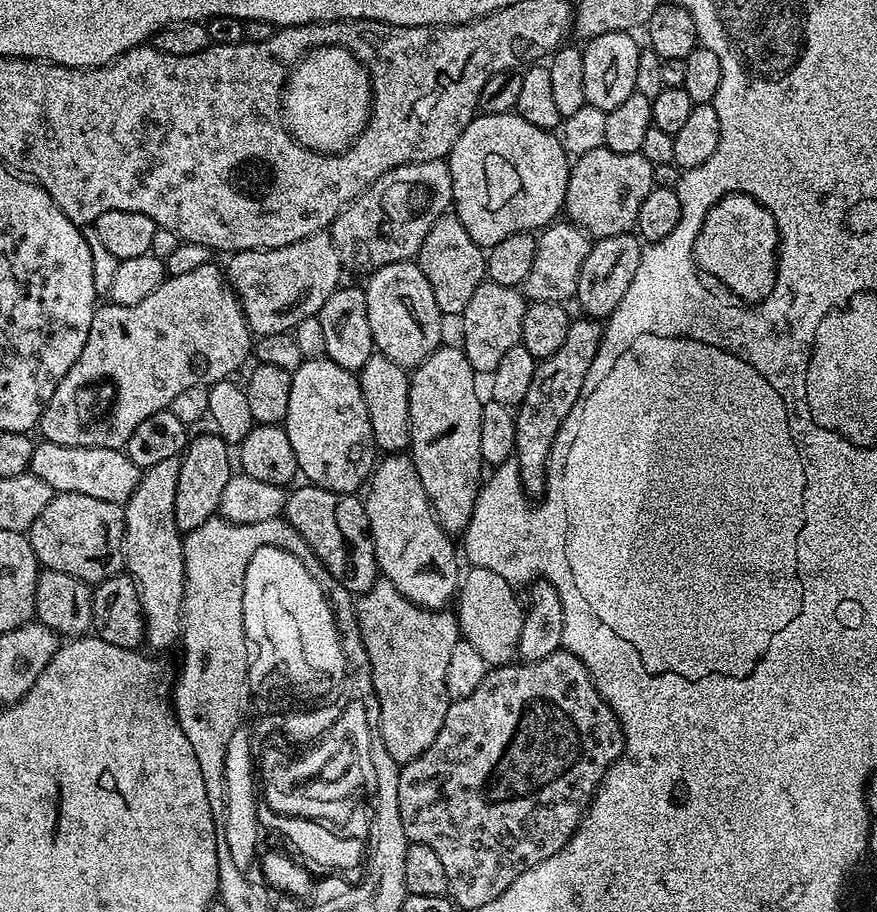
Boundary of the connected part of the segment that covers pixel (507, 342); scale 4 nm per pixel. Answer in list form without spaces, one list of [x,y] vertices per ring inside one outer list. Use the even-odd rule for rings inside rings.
[[[485,279],[478,290],[474,290],[459,324],[461,323],[460,328],[464,331],[464,353],[477,374],[491,374],[505,354],[521,344],[522,318],[528,305],[529,301],[520,288],[498,286],[498,282],[493,280]]]

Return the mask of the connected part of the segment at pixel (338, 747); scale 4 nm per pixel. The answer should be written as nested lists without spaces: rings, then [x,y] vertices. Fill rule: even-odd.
[[[338,721],[334,722],[329,729],[326,729],[324,735],[315,741],[309,747],[309,752],[304,752],[301,756],[296,756],[293,760],[284,760],[284,756],[278,749],[272,748],[264,757],[258,760],[258,780],[262,785],[263,803],[269,804],[278,814],[286,814],[287,816],[301,816],[303,820],[316,820],[316,800],[314,800],[314,792],[310,792],[310,796],[304,796],[302,800],[298,798],[298,792],[304,790],[304,782],[308,780],[318,780],[326,774],[326,770],[332,766],[332,762],[338,758],[338,754],[342,752],[342,748],[348,746],[348,756],[360,754],[356,752],[356,744],[352,744],[352,740],[348,740],[348,732],[344,732],[344,728],[340,728]],[[296,802],[306,802],[306,806],[298,806]]]

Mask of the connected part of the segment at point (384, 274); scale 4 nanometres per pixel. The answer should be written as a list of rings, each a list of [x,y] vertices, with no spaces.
[[[403,260],[390,266],[382,266],[367,277],[368,284],[363,285],[366,294],[366,318],[370,318],[370,334],[375,351],[379,355],[390,358],[390,362],[398,362],[406,370],[414,370],[430,354],[441,347],[440,323],[442,317],[438,310],[438,302],[434,302],[434,290],[430,290],[430,282],[426,282],[426,274],[422,274],[419,263]]]

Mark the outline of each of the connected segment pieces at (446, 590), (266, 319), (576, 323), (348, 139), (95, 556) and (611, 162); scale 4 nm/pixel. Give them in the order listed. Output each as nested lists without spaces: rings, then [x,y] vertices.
[[[385,455],[372,469],[367,492],[368,496],[363,497],[364,509],[376,551],[376,566],[383,579],[418,606],[447,609],[458,596],[461,557],[457,545],[452,545],[453,537],[436,520],[411,455]]]
[[[328,230],[315,232],[304,240],[281,248],[251,248],[245,252],[234,252],[227,260],[226,279],[231,284],[232,291],[240,297],[240,305],[248,320],[248,327],[257,337],[292,332],[298,322],[319,314],[326,298],[330,298],[330,294],[334,294],[342,284],[340,255],[332,241],[332,233]]]
[[[578,318],[572,320],[570,330],[566,330],[566,339],[562,346],[550,354],[550,358],[539,361],[534,370],[534,382],[530,382],[530,390],[526,393],[526,398],[515,409],[516,414],[516,451],[514,459],[520,470],[520,481],[524,487],[524,493],[529,498],[543,497],[546,486],[548,485],[548,459],[550,450],[554,446],[554,438],[566,422],[566,414],[574,410],[574,406],[580,403],[582,386],[586,382],[586,374],[590,374],[590,366],[594,363],[594,354],[598,354],[598,346],[604,338],[604,330],[601,321],[591,318]]]
[[[329,46],[313,48],[303,56],[295,68],[288,73],[288,82],[282,101],[282,115],[289,132],[304,148],[325,154],[344,152],[351,148],[360,133],[368,127],[368,118],[372,115],[372,77],[369,69],[364,69],[365,61],[347,46]]]
[[[57,492],[52,500],[34,518],[26,533],[37,560],[44,568],[62,570],[62,574],[74,574],[74,578],[85,580],[95,586],[111,576],[121,575],[124,566],[124,510],[114,502],[102,502],[102,498],[90,498],[90,494],[70,494]]]
[[[602,147],[575,157],[568,170],[563,206],[566,216],[568,212],[567,219],[583,228],[592,238],[629,231],[638,218],[638,206],[642,206],[646,194],[650,194],[654,187],[652,170],[652,163],[641,152],[614,154],[614,150]]]

